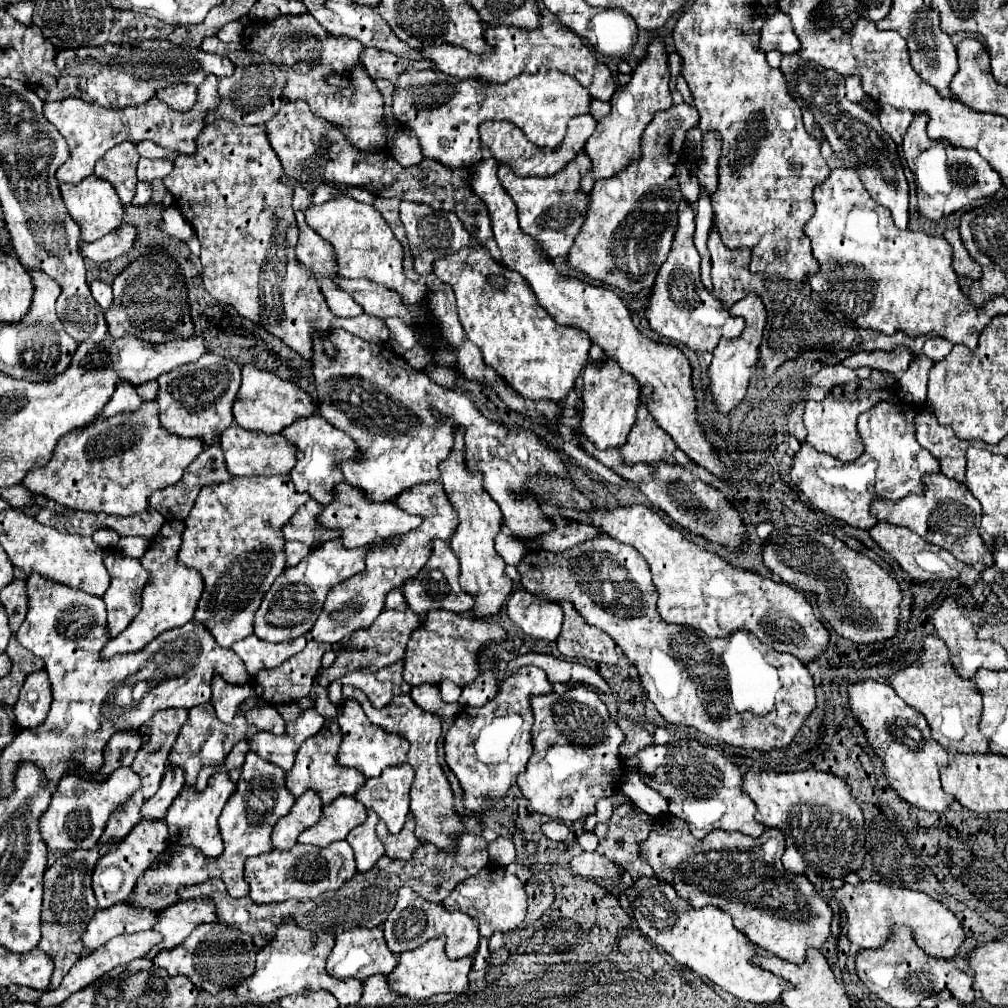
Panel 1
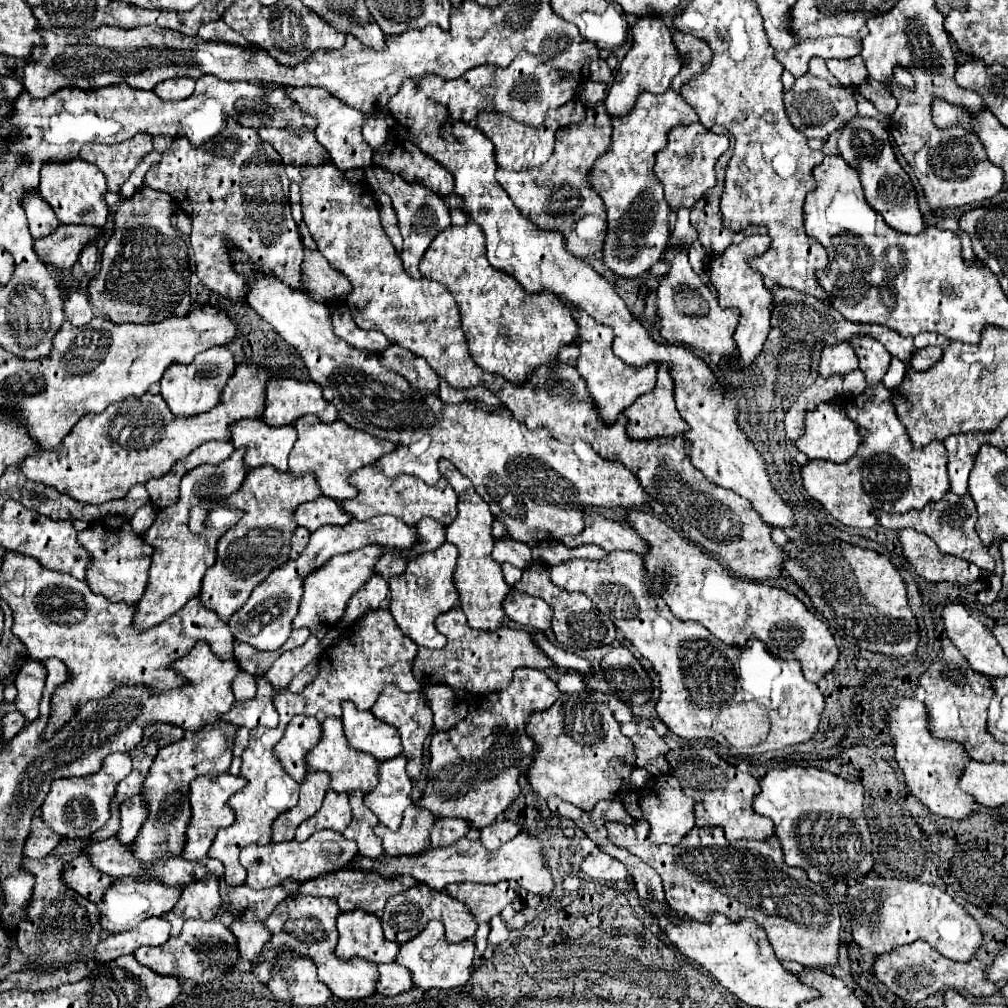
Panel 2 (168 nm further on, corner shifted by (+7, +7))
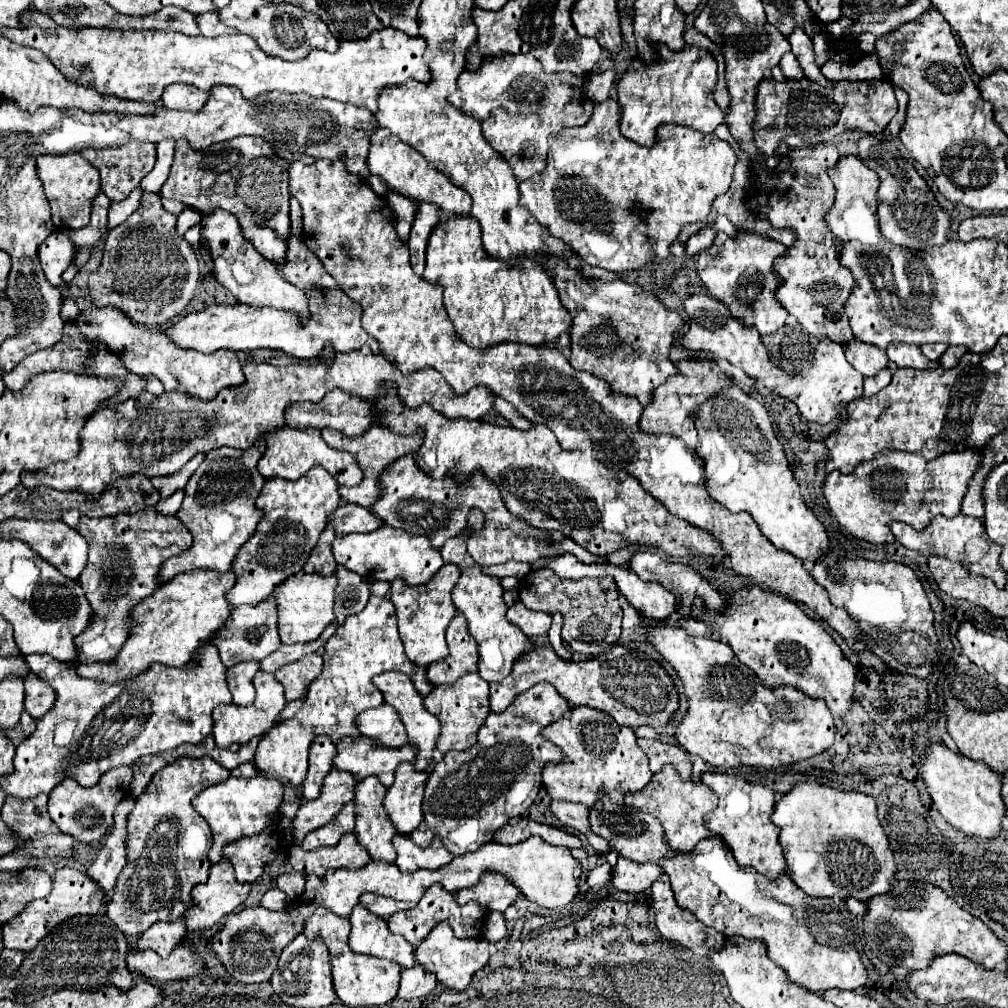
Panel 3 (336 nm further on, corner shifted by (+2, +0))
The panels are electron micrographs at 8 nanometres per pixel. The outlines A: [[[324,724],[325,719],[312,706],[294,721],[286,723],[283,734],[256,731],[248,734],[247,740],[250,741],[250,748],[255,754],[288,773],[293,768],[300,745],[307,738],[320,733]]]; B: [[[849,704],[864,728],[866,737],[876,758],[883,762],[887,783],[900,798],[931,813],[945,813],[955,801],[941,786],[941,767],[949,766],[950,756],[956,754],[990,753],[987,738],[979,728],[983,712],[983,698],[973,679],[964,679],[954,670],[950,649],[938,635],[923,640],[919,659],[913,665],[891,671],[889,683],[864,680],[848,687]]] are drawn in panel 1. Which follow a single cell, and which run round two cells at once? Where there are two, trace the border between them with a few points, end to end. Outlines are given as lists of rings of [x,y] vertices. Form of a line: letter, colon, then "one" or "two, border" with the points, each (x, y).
A: one
B: two, border (889, 683), (907, 703), (917, 709), (925, 718), (932, 737), (950, 755)

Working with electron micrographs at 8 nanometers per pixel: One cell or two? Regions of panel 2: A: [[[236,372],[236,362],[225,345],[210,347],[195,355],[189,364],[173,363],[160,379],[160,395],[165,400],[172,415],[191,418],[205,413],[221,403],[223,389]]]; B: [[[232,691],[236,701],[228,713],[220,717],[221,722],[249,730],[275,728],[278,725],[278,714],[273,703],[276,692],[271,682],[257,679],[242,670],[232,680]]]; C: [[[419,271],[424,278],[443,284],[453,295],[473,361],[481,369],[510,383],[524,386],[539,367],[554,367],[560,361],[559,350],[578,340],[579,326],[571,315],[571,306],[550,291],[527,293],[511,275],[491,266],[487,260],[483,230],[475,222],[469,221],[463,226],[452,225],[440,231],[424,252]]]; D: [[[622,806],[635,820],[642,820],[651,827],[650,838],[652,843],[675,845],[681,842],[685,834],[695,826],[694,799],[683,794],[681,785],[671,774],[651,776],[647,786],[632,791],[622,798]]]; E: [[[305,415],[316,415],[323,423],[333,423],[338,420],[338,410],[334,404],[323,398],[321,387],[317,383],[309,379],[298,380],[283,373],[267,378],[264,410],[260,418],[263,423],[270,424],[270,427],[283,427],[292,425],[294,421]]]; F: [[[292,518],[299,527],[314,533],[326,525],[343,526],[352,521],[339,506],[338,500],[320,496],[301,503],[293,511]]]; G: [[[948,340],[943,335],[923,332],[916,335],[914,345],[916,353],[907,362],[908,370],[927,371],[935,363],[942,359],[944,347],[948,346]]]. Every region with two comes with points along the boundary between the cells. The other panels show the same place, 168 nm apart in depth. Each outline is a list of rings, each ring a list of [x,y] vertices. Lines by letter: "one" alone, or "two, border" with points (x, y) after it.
A: one
B: two, border (257, 679), (255, 682), (255, 696), (247, 700), (236, 700)
C: one
D: one
E: one
F: one
G: two, border (943, 348), (938, 345), (927, 345), (916, 349)

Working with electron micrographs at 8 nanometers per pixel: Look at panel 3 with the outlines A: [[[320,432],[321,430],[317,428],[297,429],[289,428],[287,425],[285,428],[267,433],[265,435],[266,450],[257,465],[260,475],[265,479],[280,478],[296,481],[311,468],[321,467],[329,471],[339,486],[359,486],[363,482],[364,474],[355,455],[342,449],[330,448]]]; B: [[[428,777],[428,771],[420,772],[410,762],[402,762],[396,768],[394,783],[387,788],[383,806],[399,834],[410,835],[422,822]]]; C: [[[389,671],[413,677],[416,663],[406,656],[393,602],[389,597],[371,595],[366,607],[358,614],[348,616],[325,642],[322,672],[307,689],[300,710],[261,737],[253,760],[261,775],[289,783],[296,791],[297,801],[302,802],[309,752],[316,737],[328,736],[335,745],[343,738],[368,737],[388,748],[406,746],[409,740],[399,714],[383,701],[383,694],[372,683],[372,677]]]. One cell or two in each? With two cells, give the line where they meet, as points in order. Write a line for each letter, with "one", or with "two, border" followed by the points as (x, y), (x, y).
A: one
B: one
C: two, border (383, 702), (376, 707), (365, 709), (358, 715), (356, 725), (363, 736)

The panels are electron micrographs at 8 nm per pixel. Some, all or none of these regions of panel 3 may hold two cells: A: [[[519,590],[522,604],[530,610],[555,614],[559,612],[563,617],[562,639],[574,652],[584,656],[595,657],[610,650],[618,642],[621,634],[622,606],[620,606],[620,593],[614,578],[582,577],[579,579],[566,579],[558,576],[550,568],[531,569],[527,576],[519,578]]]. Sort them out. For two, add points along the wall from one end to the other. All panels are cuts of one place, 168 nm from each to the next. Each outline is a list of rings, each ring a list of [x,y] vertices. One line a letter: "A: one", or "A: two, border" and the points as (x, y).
A: one

